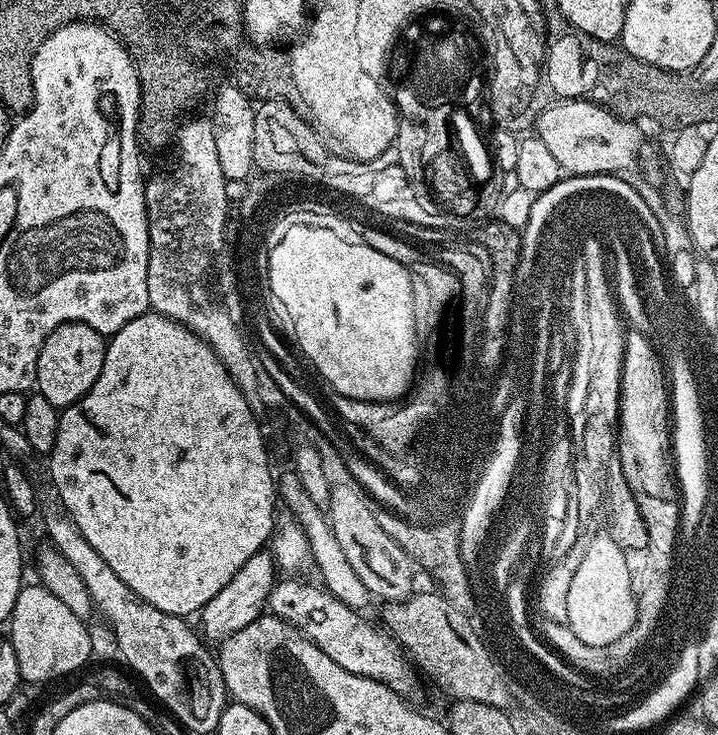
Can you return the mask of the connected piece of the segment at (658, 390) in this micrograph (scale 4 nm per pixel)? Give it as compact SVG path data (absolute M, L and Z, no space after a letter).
M629 331L624 337L624 365L620 375L620 419L618 421L618 447L622 474L638 510L652 520L673 523L680 519L680 485L676 479L676 461L673 460L673 444L670 435L670 388L666 383L666 372L662 367L661 357L656 357L657 349L642 334Z

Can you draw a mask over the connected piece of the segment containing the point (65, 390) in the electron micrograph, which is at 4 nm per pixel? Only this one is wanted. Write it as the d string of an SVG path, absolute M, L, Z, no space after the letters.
M82 322L58 326L46 338L42 354L38 354L35 391L47 398L57 410L69 408L88 393L98 374L102 374L105 347L105 337Z

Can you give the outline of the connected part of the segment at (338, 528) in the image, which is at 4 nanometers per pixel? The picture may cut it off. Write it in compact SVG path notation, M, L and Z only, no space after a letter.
M336 484L331 490L326 515L331 522L334 536L345 551L350 566L366 586L369 595L378 596L382 598L381 601L387 603L408 599L414 590L412 582L414 572L416 573L415 565L402 548L382 530L376 512L370 508L371 503L362 488L356 484L349 485Z

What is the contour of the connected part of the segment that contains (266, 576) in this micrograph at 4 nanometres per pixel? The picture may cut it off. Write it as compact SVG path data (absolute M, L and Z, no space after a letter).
M261 550L253 554L246 566L242 566L242 570L238 570L238 574L234 574L234 578L230 578L230 582L226 582L226 586L222 586L222 590L218 590L218 594L214 594L214 598L210 598L210 602L206 602L206 606L200 609L198 628L203 639L208 642L219 642L250 626L250 622L257 620L265 611L268 595L277 579L278 569L271 551Z

